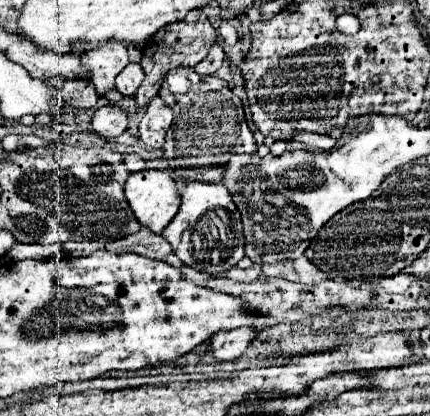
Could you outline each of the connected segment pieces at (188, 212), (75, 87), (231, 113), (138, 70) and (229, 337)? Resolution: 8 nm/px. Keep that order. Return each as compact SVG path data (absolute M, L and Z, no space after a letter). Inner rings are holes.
M182 186L180 190L182 204L174 220L162 230L162 236L172 244L174 254L188 266L194 268L194 244L192 238L196 234L196 224L206 210L214 210L218 206L218 194L214 190L202 190L202 186Z
M72 78L65 80L60 88L60 100L73 108L92 108L96 105L98 94L90 80Z
M178 66L178 68L170 70L170 74L166 74L158 96L166 102L166 106L170 106L170 110L174 110L174 122L166 134L166 144L164 144L164 156L166 158L180 156L180 152L184 148L218 148L218 146L224 146L230 152L248 152L248 154L256 152L256 140L254 140L252 130L246 124L242 100L228 88L228 84L222 78L200 76L194 72L192 66Z
M128 64L116 78L116 90L124 96L134 96L144 80L144 70L140 64Z
M246 326L238 330L218 330L218 334L212 338L216 360L236 360L254 338L256 330L250 330Z

